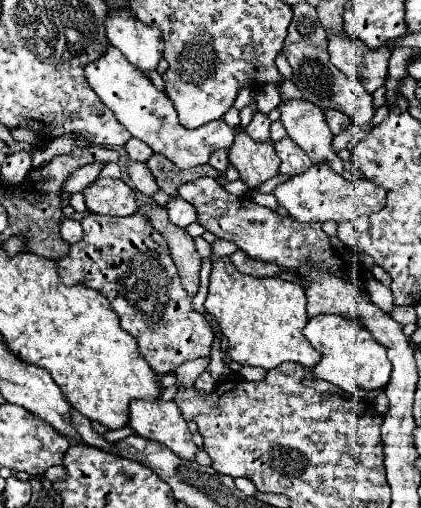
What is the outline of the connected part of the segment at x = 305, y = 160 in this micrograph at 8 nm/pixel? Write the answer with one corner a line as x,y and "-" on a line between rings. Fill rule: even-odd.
282,138
282,140
274,142
274,148
276,148
278,158
282,160
280,174
296,176
312,166
312,160
308,158
308,154
300,146
296,146
290,138

